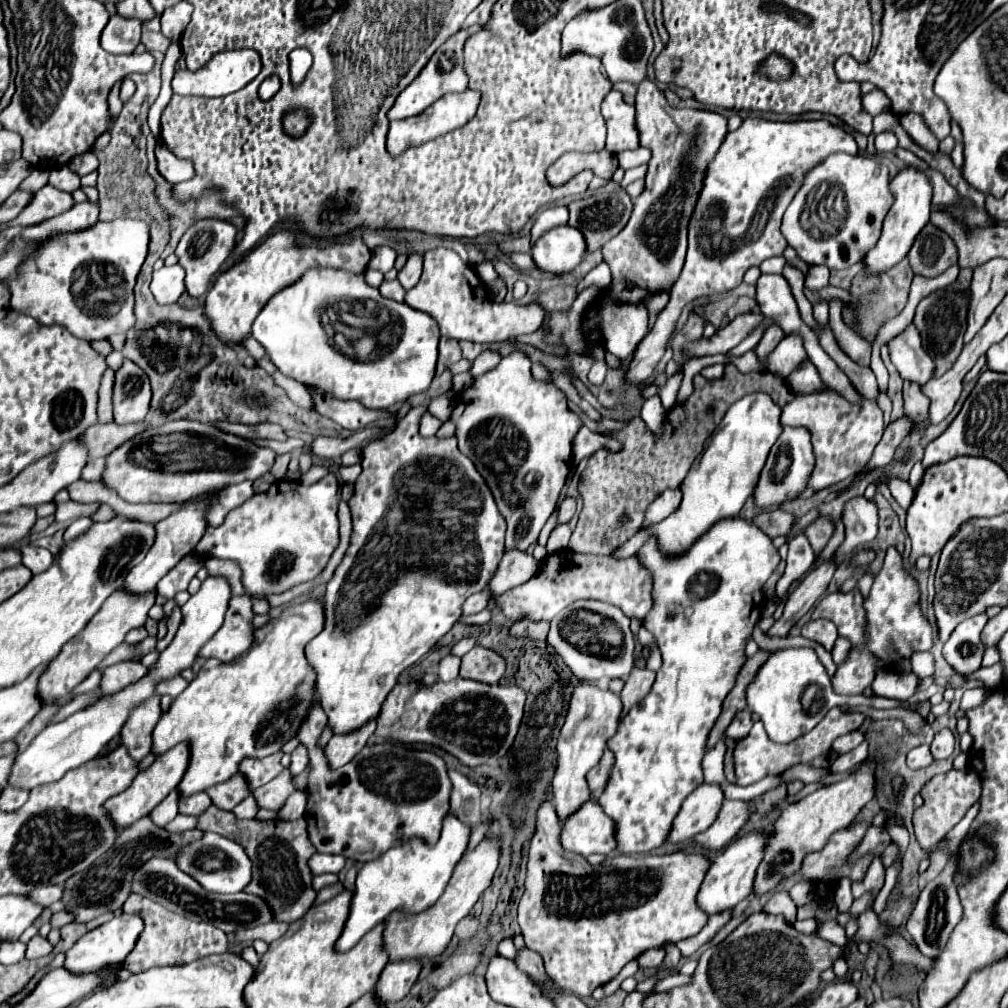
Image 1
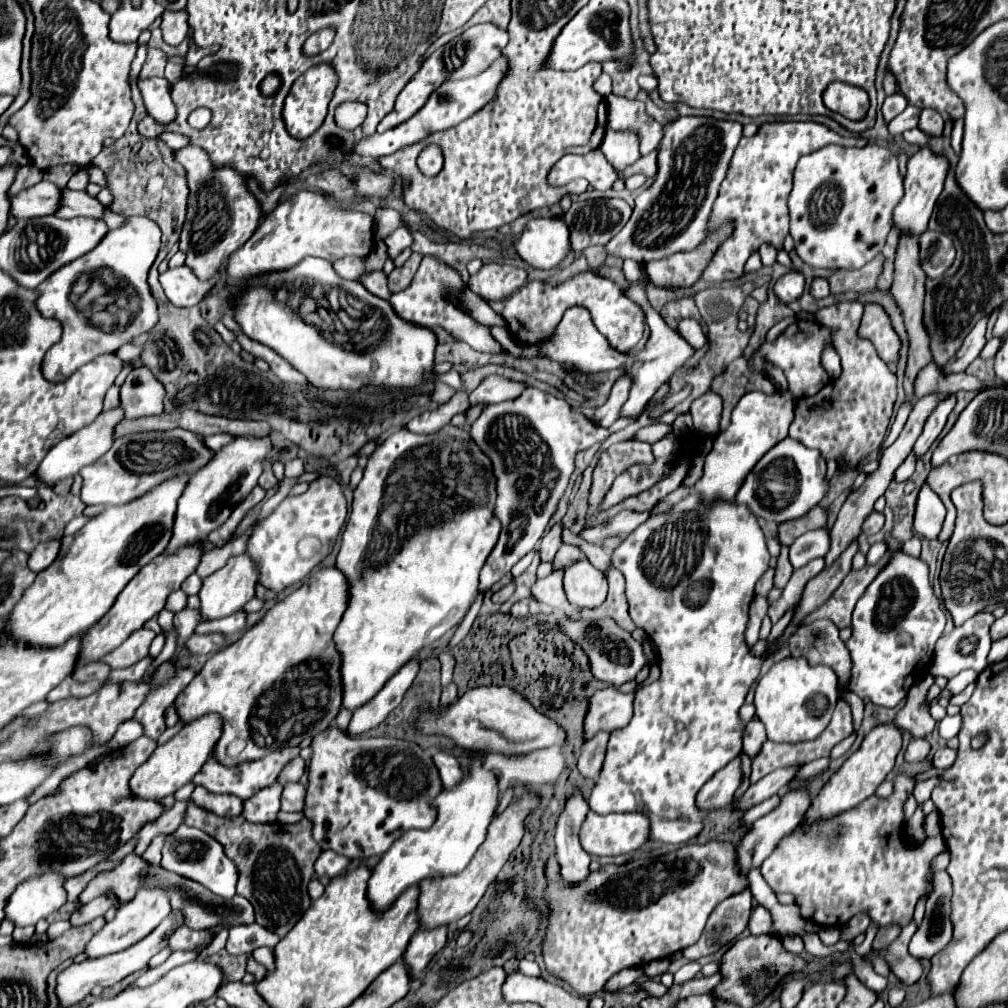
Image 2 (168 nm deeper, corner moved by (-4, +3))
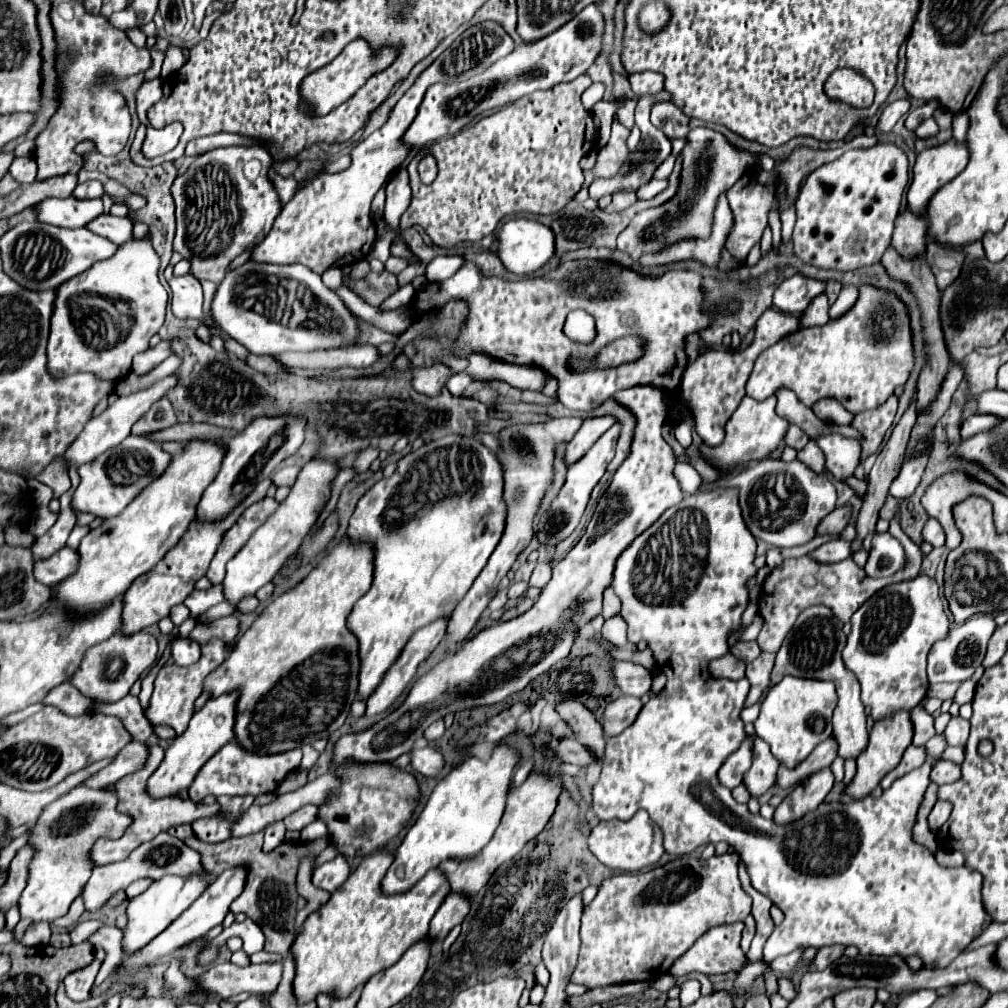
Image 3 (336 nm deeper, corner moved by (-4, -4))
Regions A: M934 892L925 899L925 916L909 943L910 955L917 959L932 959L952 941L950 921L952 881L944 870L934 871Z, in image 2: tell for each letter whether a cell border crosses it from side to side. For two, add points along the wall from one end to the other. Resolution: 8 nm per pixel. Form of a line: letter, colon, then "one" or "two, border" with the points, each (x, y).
A: one

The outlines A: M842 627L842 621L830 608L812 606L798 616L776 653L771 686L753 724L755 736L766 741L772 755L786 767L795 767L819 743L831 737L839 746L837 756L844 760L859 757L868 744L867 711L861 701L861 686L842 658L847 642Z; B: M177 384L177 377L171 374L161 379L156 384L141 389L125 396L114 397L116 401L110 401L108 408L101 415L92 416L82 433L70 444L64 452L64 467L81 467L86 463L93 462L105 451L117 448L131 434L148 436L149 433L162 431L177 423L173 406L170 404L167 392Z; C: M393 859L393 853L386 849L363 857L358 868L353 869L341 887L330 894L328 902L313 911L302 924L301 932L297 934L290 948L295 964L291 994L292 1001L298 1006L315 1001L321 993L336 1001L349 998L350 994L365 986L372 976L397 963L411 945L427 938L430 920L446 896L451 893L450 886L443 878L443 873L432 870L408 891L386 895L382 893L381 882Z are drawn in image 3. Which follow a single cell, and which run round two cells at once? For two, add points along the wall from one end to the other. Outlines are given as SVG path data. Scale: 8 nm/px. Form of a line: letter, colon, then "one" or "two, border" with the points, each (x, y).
A: two, border (771, 685), (786, 674), (829, 680), (834, 685), (836, 696), (830, 719), (832, 736)
B: two, border (166, 396), (161, 396), (149, 407), (130, 428), (131, 433)
C: one

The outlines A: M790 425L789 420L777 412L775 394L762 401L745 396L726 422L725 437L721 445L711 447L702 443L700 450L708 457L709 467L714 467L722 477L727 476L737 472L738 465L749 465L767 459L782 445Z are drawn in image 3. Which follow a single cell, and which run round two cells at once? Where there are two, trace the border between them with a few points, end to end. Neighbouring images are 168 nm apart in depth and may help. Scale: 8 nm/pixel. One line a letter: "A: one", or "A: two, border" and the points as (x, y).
A: one

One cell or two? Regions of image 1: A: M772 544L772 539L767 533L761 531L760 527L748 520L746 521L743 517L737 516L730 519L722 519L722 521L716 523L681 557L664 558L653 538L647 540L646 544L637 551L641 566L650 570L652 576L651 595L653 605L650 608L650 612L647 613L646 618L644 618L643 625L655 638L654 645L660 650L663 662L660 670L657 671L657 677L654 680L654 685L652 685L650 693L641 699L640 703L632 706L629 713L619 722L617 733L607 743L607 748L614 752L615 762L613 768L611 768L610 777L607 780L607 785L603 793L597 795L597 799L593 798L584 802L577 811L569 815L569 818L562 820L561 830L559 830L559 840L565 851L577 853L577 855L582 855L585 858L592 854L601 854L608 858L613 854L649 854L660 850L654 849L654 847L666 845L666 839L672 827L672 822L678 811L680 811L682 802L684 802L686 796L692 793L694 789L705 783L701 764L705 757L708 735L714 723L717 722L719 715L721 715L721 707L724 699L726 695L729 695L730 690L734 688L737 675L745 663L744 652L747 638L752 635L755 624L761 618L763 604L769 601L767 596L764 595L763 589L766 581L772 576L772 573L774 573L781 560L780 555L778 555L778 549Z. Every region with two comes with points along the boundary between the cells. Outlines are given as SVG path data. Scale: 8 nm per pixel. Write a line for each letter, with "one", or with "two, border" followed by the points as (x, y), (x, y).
A: two, border (596, 799), (602, 810), (614, 823), (614, 838), (616, 840), (614, 853)

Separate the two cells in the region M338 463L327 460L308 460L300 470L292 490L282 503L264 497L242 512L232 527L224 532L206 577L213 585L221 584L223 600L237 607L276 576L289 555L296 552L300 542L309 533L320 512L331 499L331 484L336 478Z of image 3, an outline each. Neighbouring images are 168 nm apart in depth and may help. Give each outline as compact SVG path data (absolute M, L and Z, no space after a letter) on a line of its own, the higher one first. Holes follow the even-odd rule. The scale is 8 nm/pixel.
M308 460L300 470L292 490L276 513L248 539L246 545L228 561L222 581L223 600L237 607L246 597L254 594L276 576L289 555L296 552L300 542L309 533L320 512L327 507L331 499L331 484L336 478L338 463L327 460Z
M264 497L242 512L232 527L224 532L216 554L212 558L206 577L213 585L222 584L228 561L242 549L243 545L264 523L276 513L281 503L272 497Z

